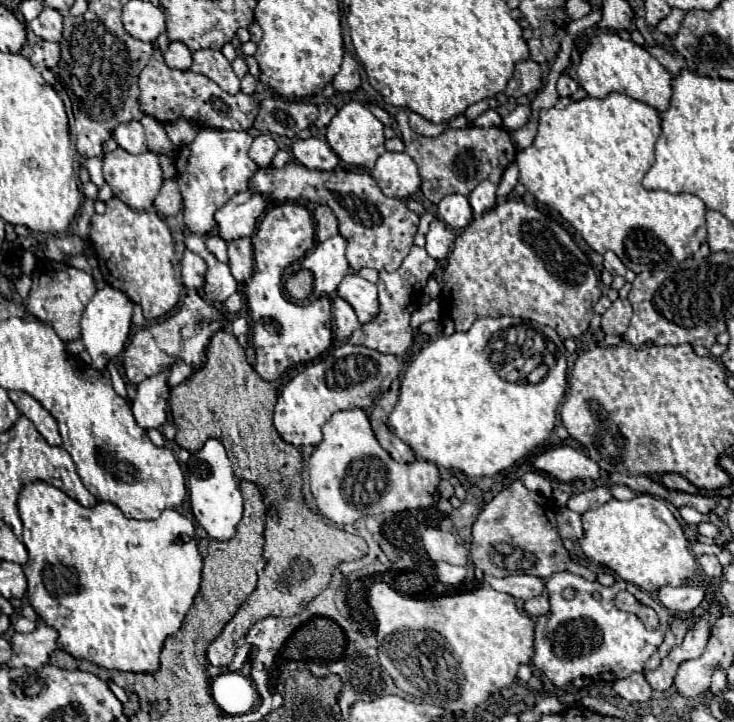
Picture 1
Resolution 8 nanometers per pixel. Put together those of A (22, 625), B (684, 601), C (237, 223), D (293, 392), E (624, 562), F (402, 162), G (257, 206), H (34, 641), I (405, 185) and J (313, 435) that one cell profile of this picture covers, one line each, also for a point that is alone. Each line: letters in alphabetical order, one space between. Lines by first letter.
A
B
C G
D J
E
F I
H

